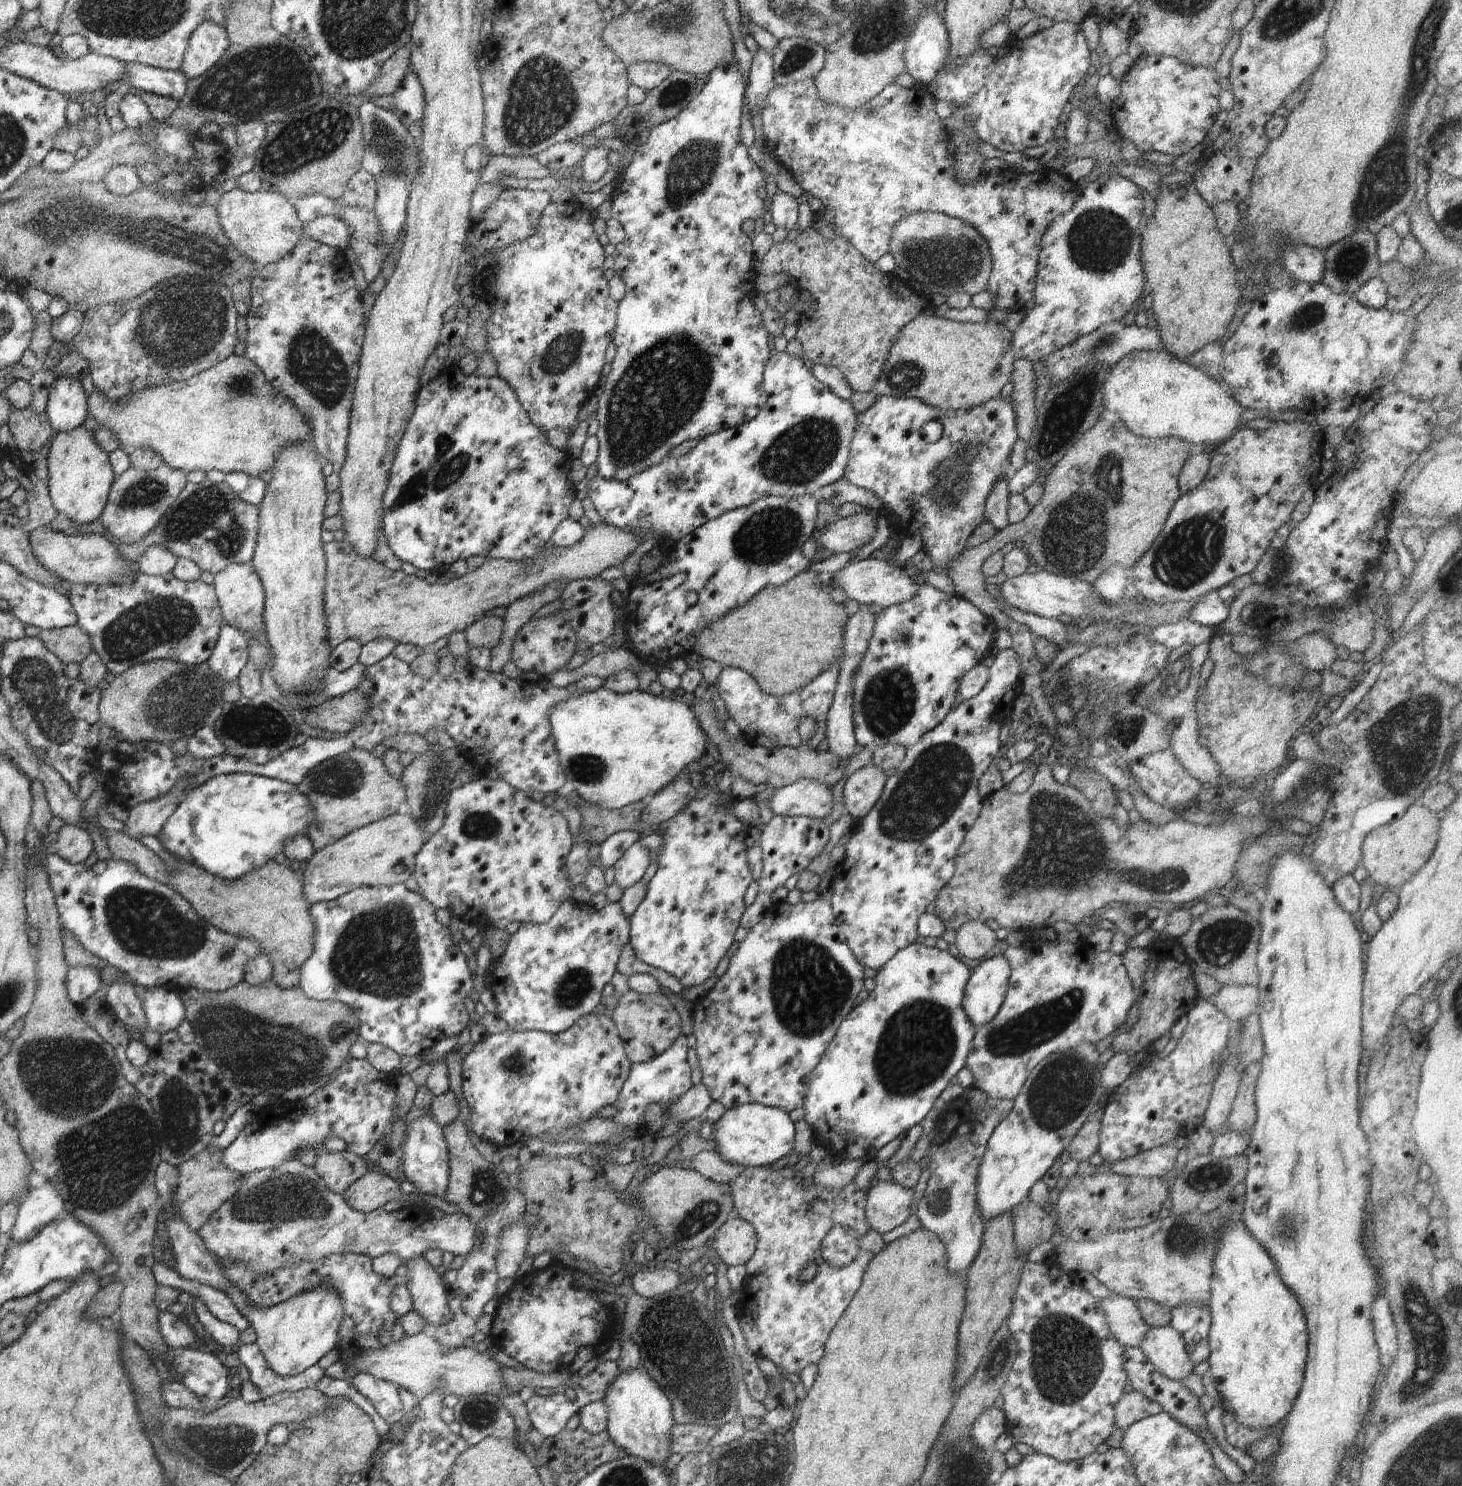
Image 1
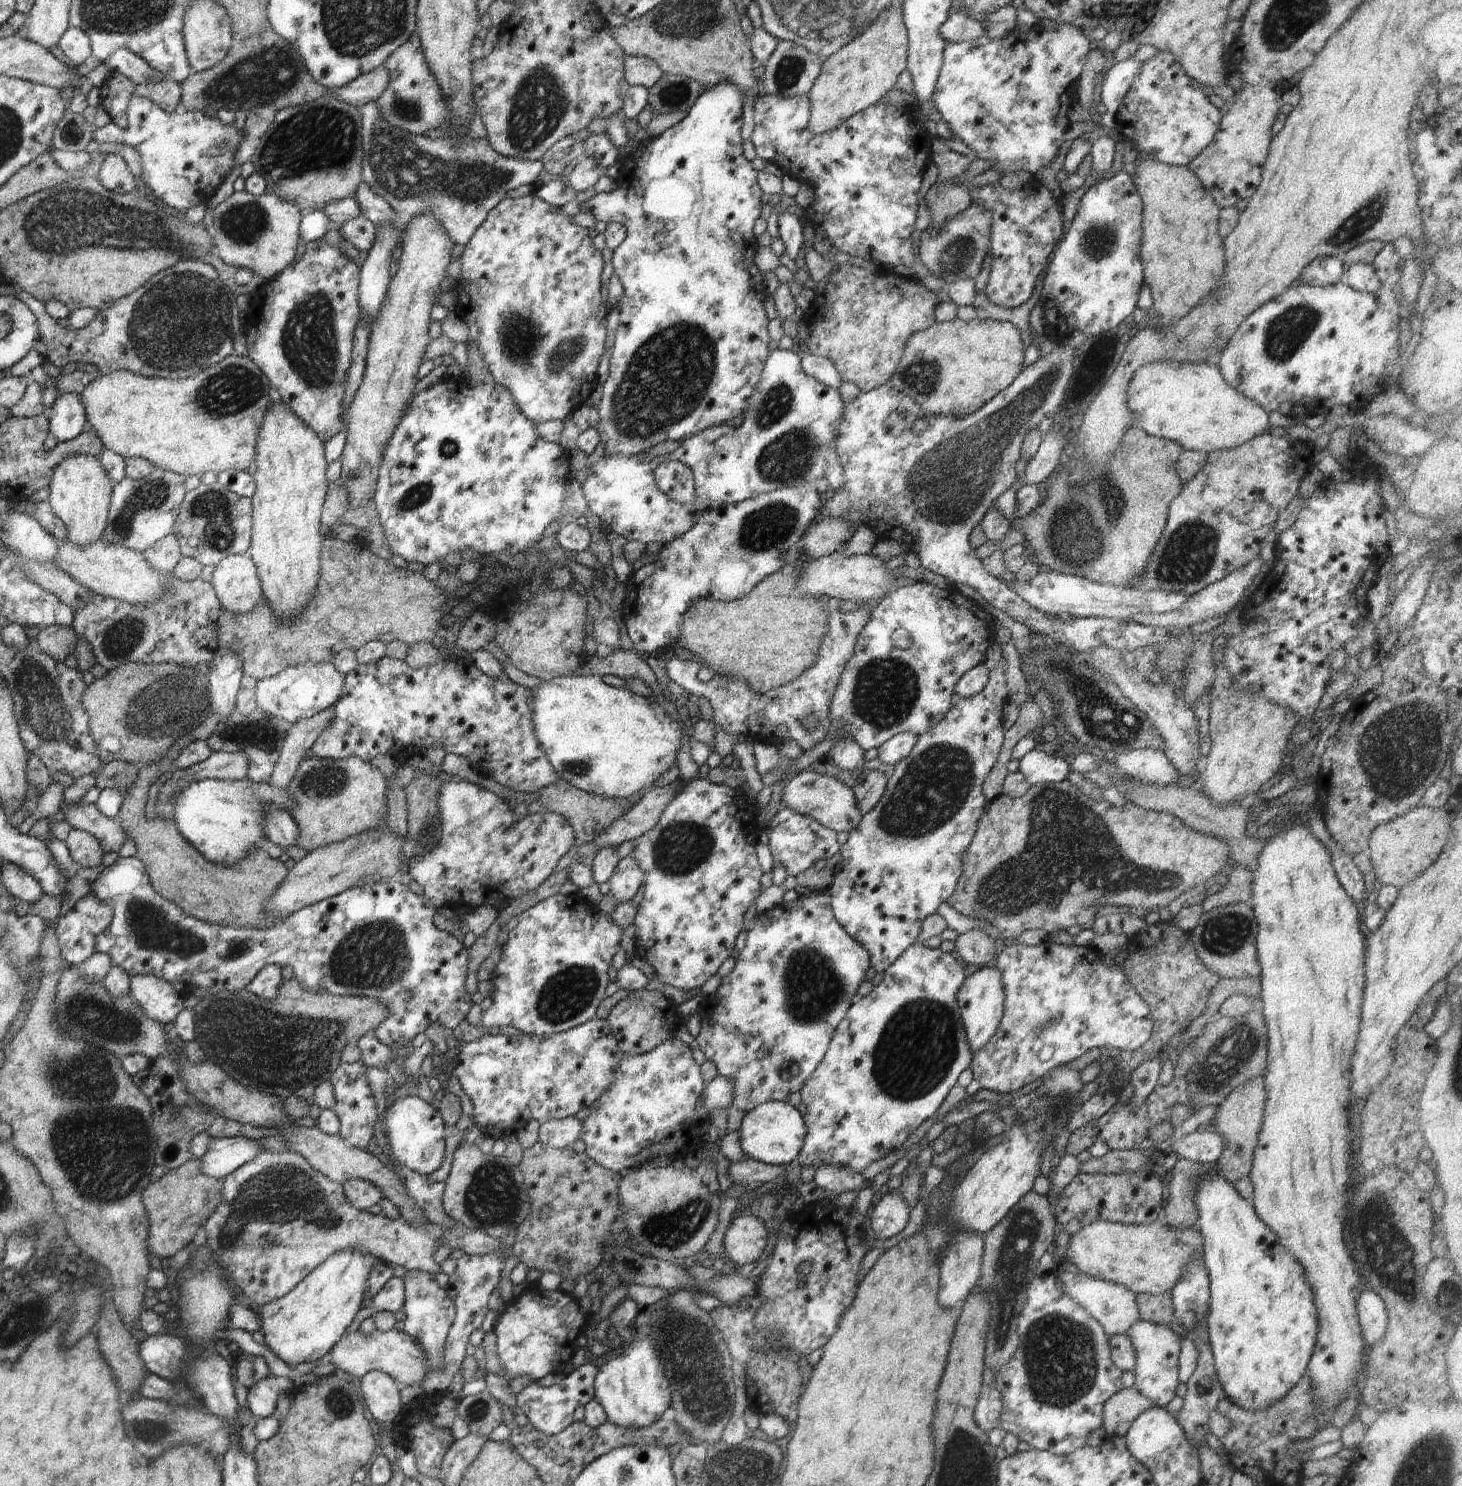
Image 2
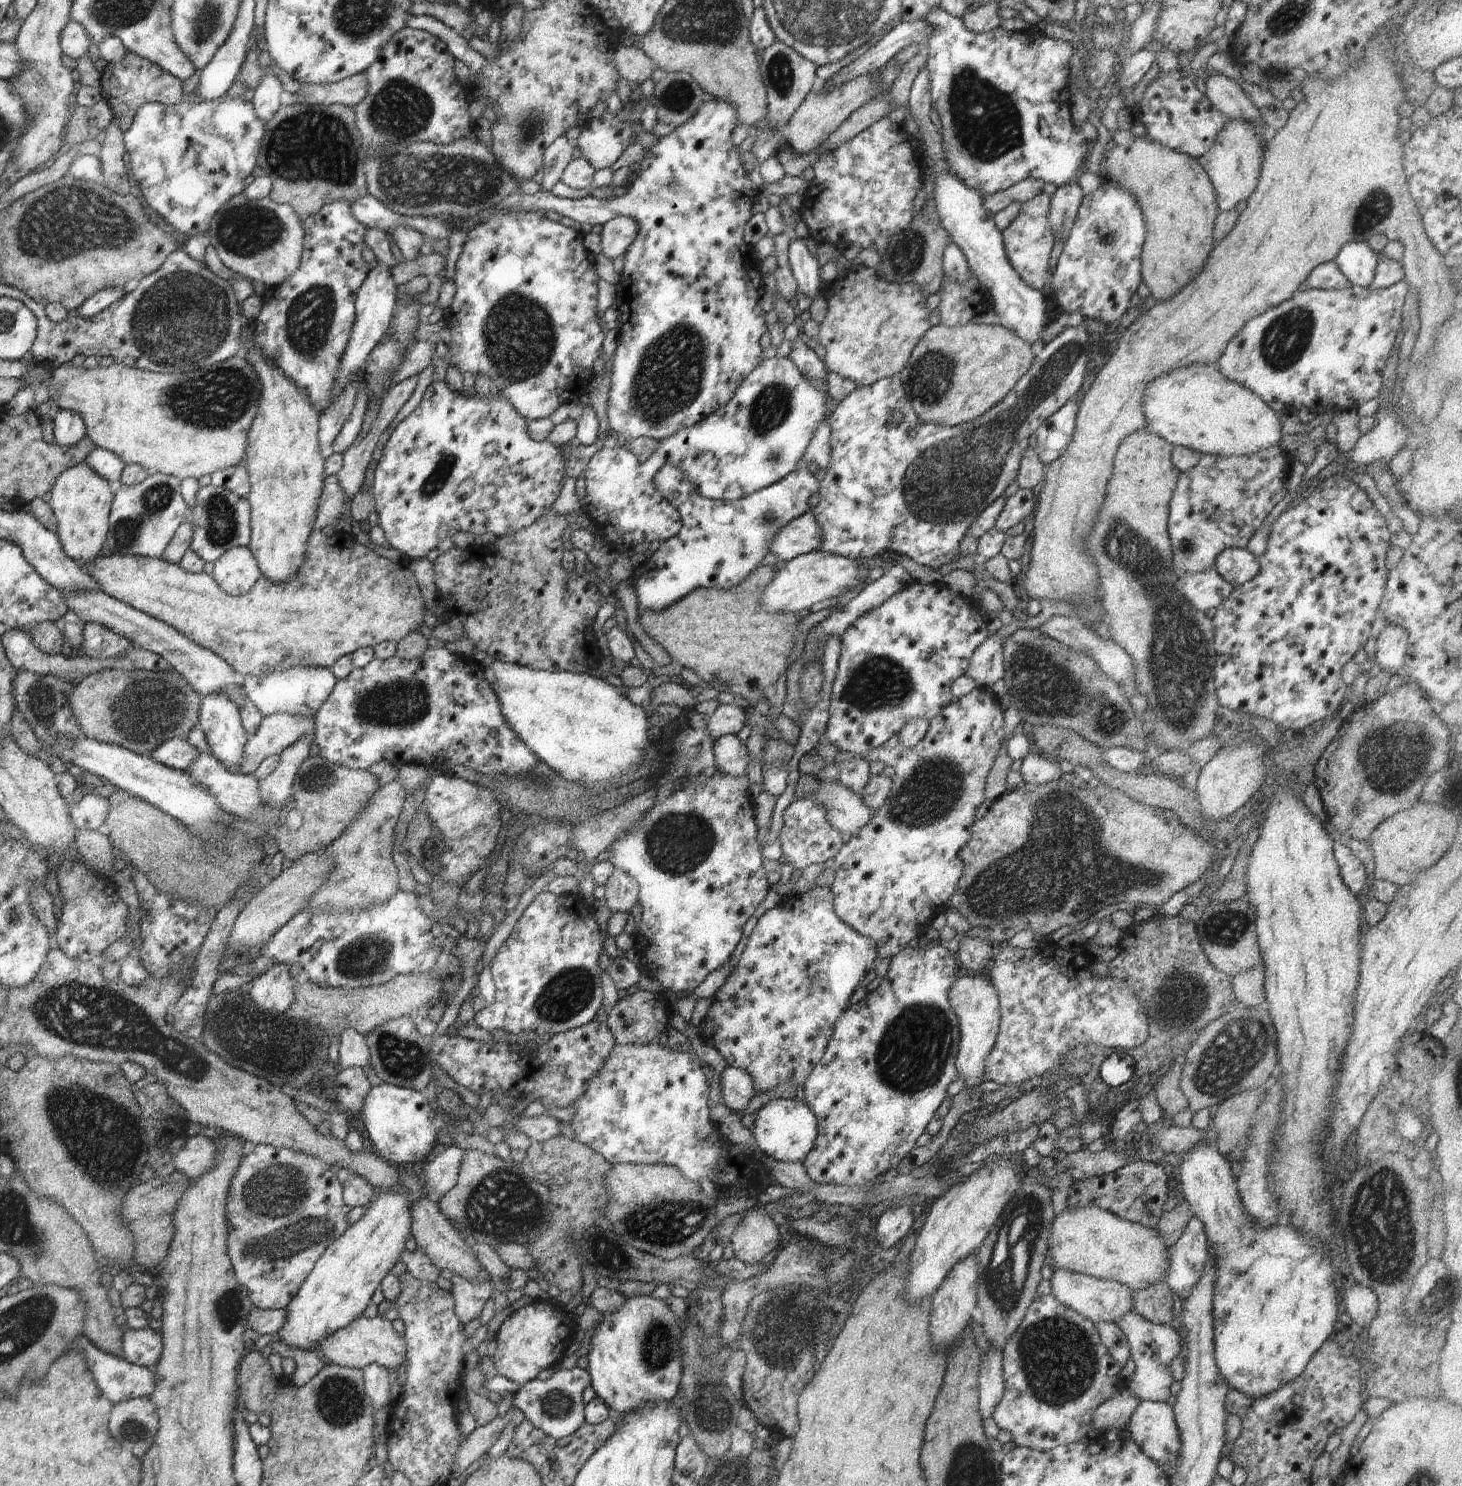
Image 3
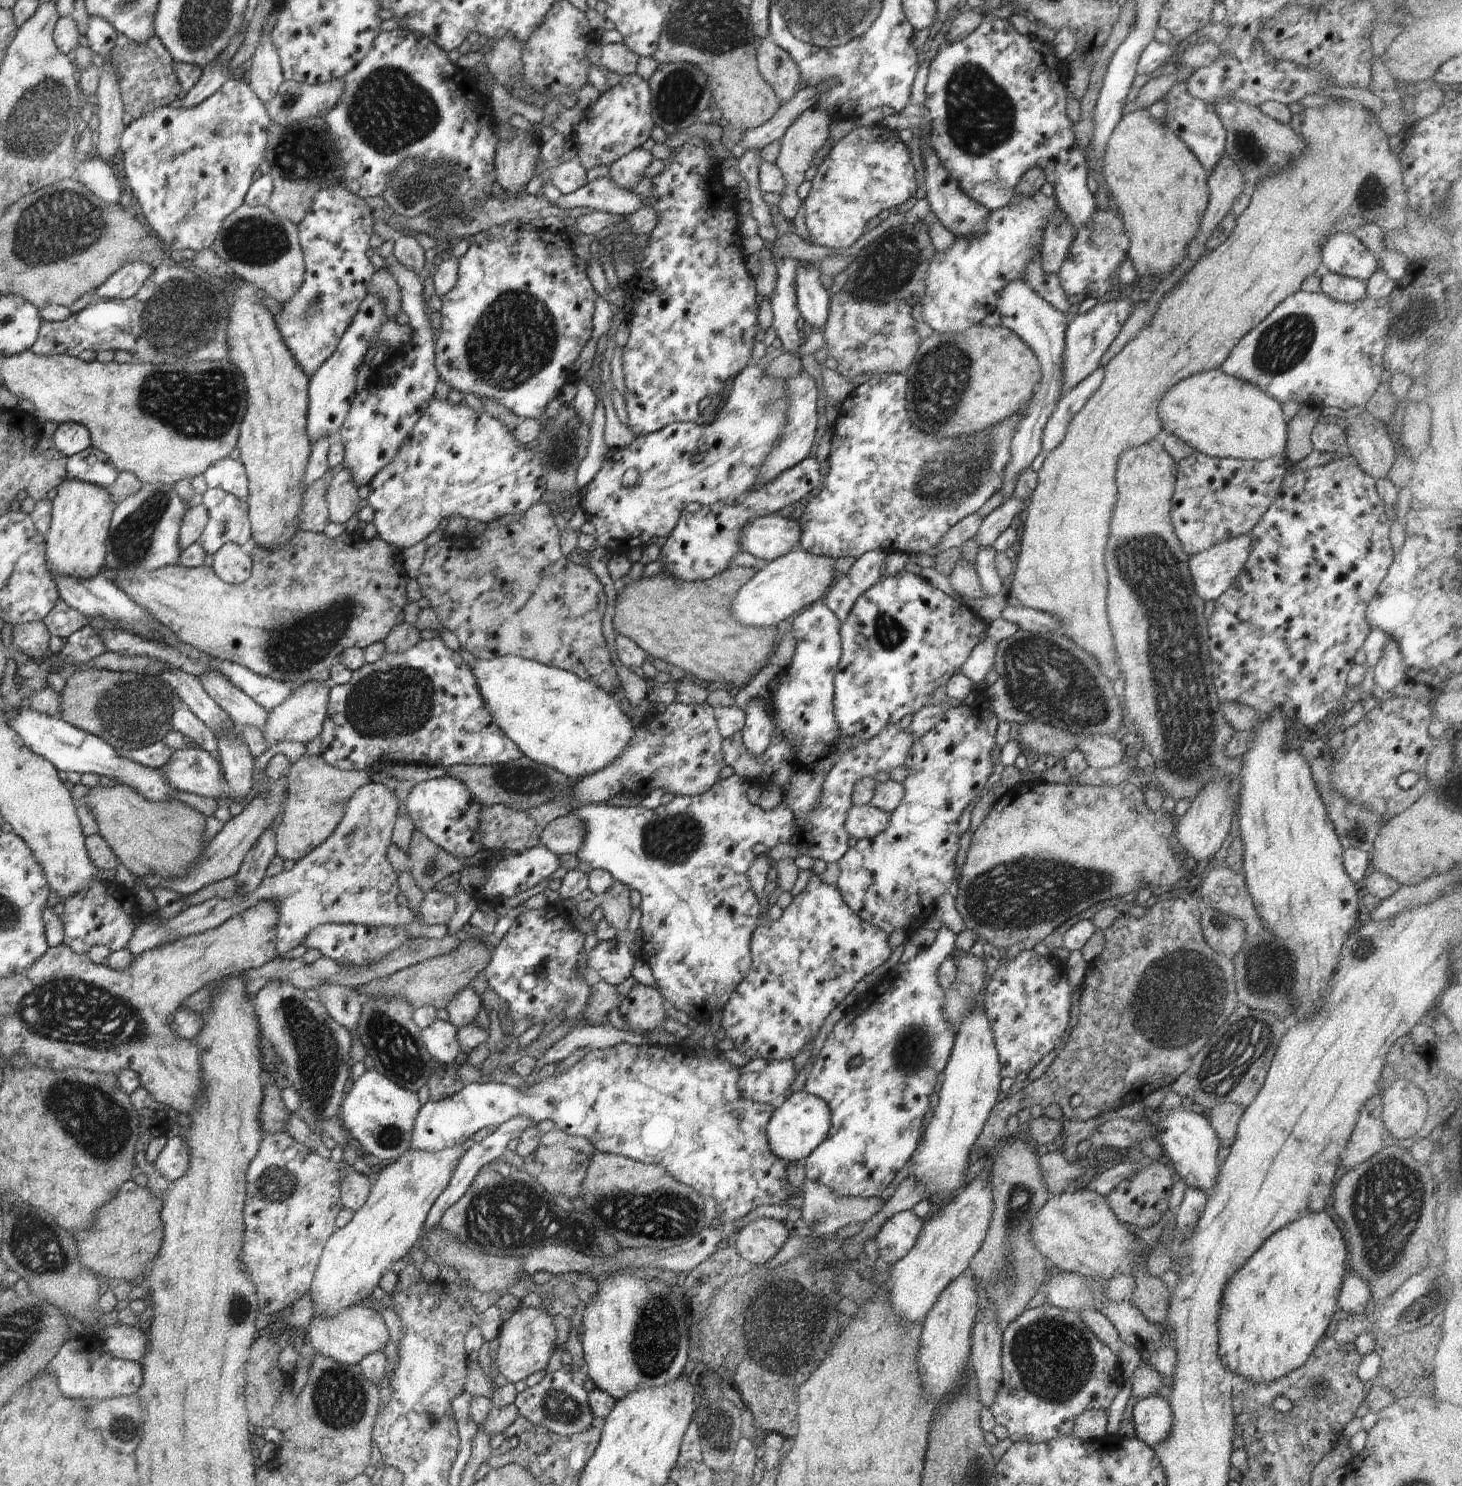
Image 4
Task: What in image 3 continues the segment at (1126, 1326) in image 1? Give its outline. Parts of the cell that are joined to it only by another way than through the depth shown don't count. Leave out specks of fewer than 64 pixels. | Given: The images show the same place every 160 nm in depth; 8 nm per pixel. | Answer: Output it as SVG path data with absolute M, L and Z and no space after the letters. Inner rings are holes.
M1057 1269L1053 1272L1051 1284L1052 1294L1059 1303L1065 1304L1079 1312L1084 1318L1093 1323L1104 1321L1114 1323L1119 1318L1133 1310L1134 1291L1118 1281L1099 1279L1066 1269Z

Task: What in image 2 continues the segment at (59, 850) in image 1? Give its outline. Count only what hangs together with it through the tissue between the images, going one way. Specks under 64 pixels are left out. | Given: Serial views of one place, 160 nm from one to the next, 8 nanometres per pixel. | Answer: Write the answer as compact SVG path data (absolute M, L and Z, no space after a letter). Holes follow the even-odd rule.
M72 829L64 841L68 847L71 859L82 868L94 868L95 866L105 867L101 864L105 850L100 846L99 840L91 834Z

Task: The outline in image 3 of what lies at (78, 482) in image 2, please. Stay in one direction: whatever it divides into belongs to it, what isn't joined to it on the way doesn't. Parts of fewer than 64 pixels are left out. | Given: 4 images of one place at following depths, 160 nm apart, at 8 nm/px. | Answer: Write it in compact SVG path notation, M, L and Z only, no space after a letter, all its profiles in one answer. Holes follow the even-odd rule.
M78 463L67 468L55 480L49 500L57 518L57 537L63 551L80 567L91 563L105 552L106 536L109 535L109 512L113 494L108 481L97 475L86 463Z

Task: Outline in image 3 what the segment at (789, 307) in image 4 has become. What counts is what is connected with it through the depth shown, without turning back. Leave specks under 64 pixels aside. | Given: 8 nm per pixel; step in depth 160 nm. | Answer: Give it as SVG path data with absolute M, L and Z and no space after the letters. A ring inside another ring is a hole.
M800 336L791 342L791 352L788 357L795 362L798 370L809 381L826 382L829 370L826 368L824 361L806 345L805 338Z

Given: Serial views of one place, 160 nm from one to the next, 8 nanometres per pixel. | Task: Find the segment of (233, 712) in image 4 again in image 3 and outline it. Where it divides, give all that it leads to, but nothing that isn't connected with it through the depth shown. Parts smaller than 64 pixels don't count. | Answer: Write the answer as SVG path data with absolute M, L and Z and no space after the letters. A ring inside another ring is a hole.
M66 591L61 593L70 611L74 611L85 623L96 623L126 637L136 647L161 656L172 668L180 673L188 684L202 696L224 693L238 706L243 701L244 689L234 682L236 671L211 650L197 645L194 641L172 628L169 624L123 603L102 591Z

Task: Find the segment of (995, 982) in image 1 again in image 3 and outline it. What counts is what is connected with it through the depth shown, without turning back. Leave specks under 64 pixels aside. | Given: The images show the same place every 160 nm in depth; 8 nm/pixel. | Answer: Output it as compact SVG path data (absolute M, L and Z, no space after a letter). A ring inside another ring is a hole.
M961 971L948 991L949 1003L959 1022L959 1051L955 1062L958 1077L972 1088L977 1088L985 1080L985 1058L994 1048L1001 1019L998 993L986 976L981 973Z

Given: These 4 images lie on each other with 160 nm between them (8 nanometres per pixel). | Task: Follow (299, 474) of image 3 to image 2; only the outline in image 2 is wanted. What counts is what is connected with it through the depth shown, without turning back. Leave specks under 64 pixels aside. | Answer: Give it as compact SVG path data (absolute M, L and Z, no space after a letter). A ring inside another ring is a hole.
M271 403L264 413L262 424L257 438L255 460L256 473L253 475L256 485L256 492L251 496L253 506L253 525L251 530L251 545L247 550L248 556L254 561L256 565L259 579L261 580L261 587L263 590L263 598L273 609L277 617L296 617L299 613L307 607L311 598L315 595L315 588L319 581L320 570L320 551L323 537L320 535L321 514L324 501L326 500L327 488L329 482L326 478L327 462L325 459L325 446L323 440L318 438L318 435L298 418L292 411L289 410L283 403Z

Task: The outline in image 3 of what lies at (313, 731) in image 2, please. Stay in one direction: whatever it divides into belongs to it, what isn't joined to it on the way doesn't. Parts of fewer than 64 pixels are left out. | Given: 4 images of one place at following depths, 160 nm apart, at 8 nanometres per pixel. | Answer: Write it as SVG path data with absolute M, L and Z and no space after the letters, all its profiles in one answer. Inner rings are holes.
M313 734L298 737L288 748L280 754L278 766L266 777L259 780L259 787L263 797L275 805L284 806L294 794L294 779L298 769L310 756L310 745L314 742Z

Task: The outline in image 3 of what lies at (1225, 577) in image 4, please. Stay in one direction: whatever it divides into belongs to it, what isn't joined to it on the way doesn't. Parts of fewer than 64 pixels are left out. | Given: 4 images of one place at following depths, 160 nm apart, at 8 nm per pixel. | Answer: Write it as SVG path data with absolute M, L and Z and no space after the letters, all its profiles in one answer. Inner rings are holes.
M1215 567L1180 577L1174 588L1188 604L1203 613L1220 606L1234 590L1234 586L1224 580Z

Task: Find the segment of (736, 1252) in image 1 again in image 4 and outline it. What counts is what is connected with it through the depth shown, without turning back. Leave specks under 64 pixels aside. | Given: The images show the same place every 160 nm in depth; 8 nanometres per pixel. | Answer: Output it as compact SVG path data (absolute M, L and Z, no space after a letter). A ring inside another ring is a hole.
M758 1217L744 1224L736 1236L736 1250L753 1266L766 1266L774 1260L792 1232L775 1218Z

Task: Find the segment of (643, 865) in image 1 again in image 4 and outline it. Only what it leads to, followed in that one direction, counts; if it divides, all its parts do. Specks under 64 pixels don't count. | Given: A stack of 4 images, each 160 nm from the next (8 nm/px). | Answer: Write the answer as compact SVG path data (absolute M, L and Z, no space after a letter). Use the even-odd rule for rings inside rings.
M614 881L613 885L596 899L596 904L602 907L604 918L618 931L627 928L627 921L633 912L630 891L630 887Z

